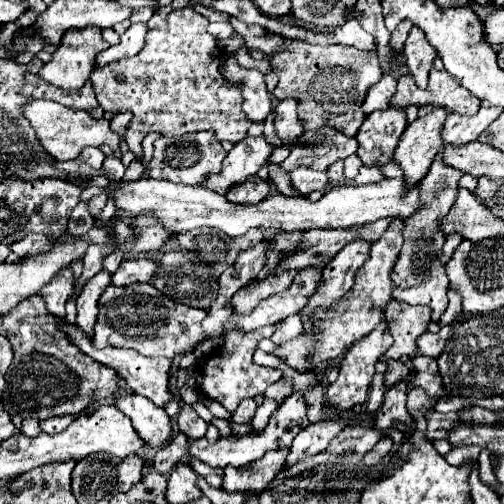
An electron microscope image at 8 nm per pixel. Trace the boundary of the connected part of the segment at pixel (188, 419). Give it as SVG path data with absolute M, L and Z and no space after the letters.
M184 404L182 410L180 410L180 414L178 414L178 428L188 438L202 438L206 434L208 424L194 412L192 406Z

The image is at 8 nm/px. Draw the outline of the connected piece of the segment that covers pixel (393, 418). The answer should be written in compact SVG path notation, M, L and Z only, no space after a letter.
M402 380L392 388L388 388L386 400L376 412L376 428L392 428L394 422L404 422L404 424L414 422L406 408L406 394L408 394L408 380Z

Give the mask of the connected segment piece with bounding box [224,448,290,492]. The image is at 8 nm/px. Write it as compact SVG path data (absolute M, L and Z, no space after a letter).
M278 448L274 452L266 452L262 460L254 460L246 468L224 468L226 492L262 492L266 484L274 480L274 476L282 470L282 464L288 456L288 448Z

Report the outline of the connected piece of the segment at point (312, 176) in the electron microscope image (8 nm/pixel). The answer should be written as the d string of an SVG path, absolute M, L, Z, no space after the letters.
M300 166L294 172L290 172L290 182L298 194L308 196L314 190L324 190L328 184L328 176L326 172L316 172L312 168Z

